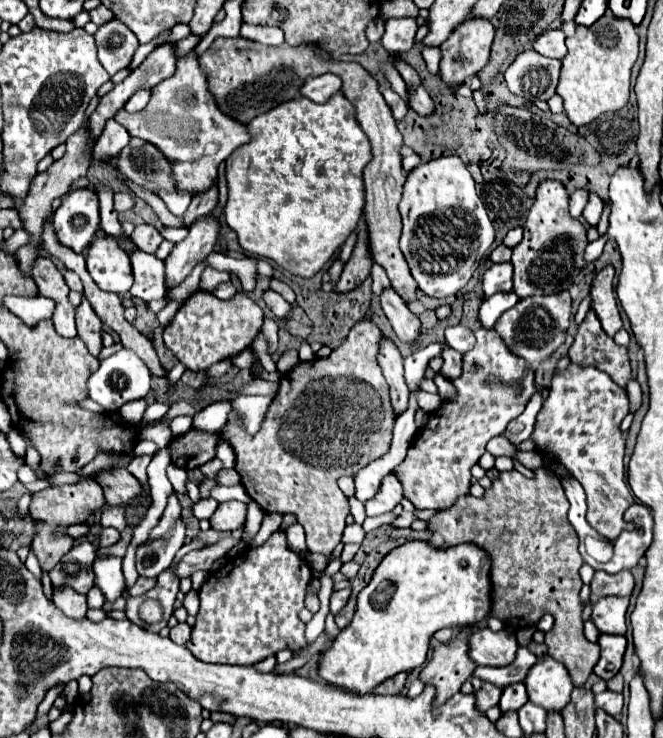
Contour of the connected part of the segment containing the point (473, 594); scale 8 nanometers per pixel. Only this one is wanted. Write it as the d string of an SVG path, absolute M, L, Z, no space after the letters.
M414 540L414 542L406 542L398 548L394 548L392 552L388 552L388 556L380 562L380 566L376 568L370 584L358 594L358 608L356 608L356 614L354 614L354 620L348 628L344 628L334 644L324 652L320 664L318 664L318 674L322 680L334 684L334 686L340 686L340 688L346 688L346 690L358 690L360 694L366 694L366 692L372 692L378 684L382 684L384 680L396 676L398 672L412 672L414 668L422 666L426 662L426 654L428 654L428 646L430 646L430 640L432 636L442 630L442 628L472 628L476 626L478 622L486 620L490 616L490 556L480 550L480 546L474 546L474 544L458 544L458 546L448 546L448 548L438 548L438 546L432 546L430 542L424 542L424 540Z

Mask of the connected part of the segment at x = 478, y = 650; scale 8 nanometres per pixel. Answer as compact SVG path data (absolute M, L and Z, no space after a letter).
M474 628L468 634L468 654L478 666L508 666L516 658L516 638L504 630L492 632L490 628Z

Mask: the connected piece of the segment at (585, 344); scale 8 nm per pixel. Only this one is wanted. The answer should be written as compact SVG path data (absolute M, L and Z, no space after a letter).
M588 310L584 322L578 326L578 334L570 346L570 362L574 366L594 366L602 370L622 388L632 378L628 348L604 334L592 310Z

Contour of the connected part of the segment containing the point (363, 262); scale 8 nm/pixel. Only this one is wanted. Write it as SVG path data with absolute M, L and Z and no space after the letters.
M362 226L358 230L358 240L356 240L354 252L352 252L348 264L344 266L344 272L336 284L336 290L338 292L354 290L370 274L372 264L374 264L374 260L370 258L370 242L368 242L368 234L366 234L366 226Z

